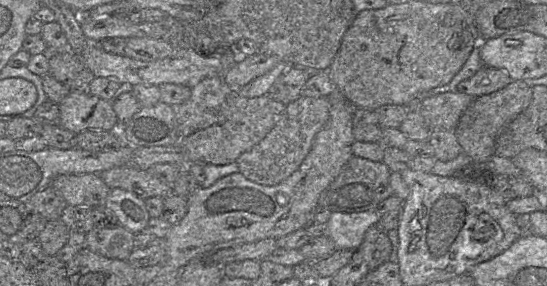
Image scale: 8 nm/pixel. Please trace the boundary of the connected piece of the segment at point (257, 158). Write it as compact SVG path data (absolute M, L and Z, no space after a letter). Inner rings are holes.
M303 97L286 105L273 129L250 150L241 154L236 163L247 179L267 186L277 185L291 176L311 150L317 133L326 125L330 116L329 97Z

